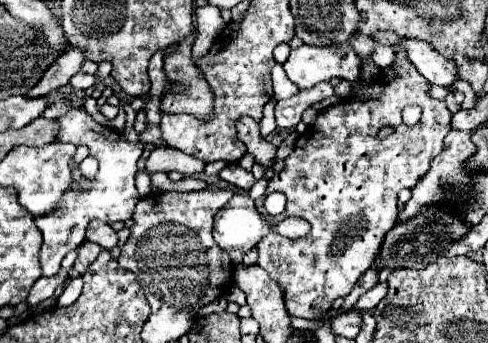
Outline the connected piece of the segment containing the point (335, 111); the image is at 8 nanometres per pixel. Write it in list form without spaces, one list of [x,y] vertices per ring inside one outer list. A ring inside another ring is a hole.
[[[397,47],[397,61],[393,63],[393,67],[401,75],[401,79],[397,79],[393,83],[389,83],[389,81],[383,83],[383,95],[379,99],[375,99],[375,101],[343,99],[345,103],[337,103],[337,105],[331,105],[331,107],[319,111],[317,121],[313,125],[309,125],[307,131],[303,135],[299,135],[299,139],[295,141],[295,149],[285,159],[283,171],[273,175],[273,179],[269,179],[265,195],[255,199],[257,211],[267,219],[269,225],[277,225],[279,221],[283,221],[287,217],[301,217],[311,223],[311,231],[305,237],[289,239],[279,233],[269,233],[257,243],[257,249],[259,249],[257,263],[271,275],[271,279],[281,283],[281,287],[285,289],[287,311],[293,317],[317,319],[323,311],[331,309],[331,303],[337,297],[345,297],[351,291],[355,281],[373,265],[373,259],[379,253],[385,233],[397,223],[399,191],[403,187],[407,187],[407,189],[415,187],[415,183],[427,173],[427,167],[431,167],[431,159],[435,159],[439,155],[439,151],[443,151],[443,139],[445,139],[445,135],[449,131],[449,123],[451,123],[451,113],[449,113],[445,101],[439,101],[439,99],[433,99],[427,95],[429,83],[405,59],[405,51],[399,47]],[[411,103],[417,103],[423,107],[421,121],[413,127],[409,127],[401,121],[403,107],[411,105]],[[383,125],[393,125],[395,133],[391,137],[379,141],[375,137],[375,133]],[[273,191],[281,191],[287,195],[287,207],[277,217],[271,217],[263,207],[265,197]]]

